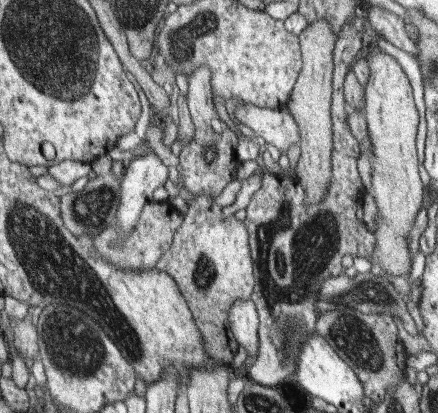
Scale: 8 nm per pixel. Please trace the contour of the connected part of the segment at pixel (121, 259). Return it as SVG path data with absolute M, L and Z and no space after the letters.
M150 202L142 209L137 223L126 238L119 235L118 227L114 223L107 226L100 234L94 234L95 249L108 264L116 268L130 269L134 272L154 269L156 263L162 261L162 256L171 247L175 232L183 220L184 216L170 202Z

